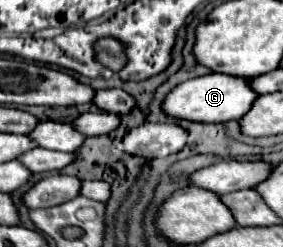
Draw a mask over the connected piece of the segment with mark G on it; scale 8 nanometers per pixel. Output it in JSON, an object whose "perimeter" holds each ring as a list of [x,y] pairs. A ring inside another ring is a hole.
{"perimeter":[[[207,74],[201,78],[191,78],[179,86],[175,86],[163,100],[161,110],[169,118],[177,120],[191,120],[191,122],[203,122],[203,124],[219,124],[219,122],[229,122],[229,120],[239,120],[257,94],[249,88],[247,78],[235,78],[227,74]]]}

